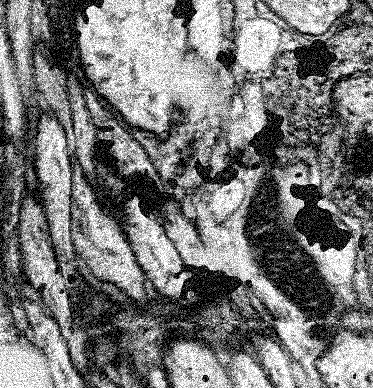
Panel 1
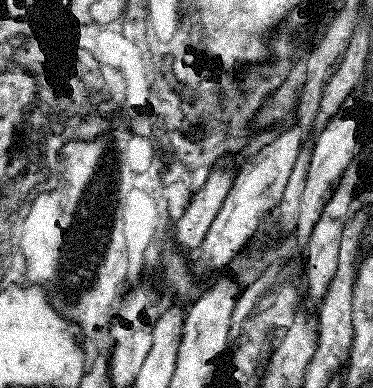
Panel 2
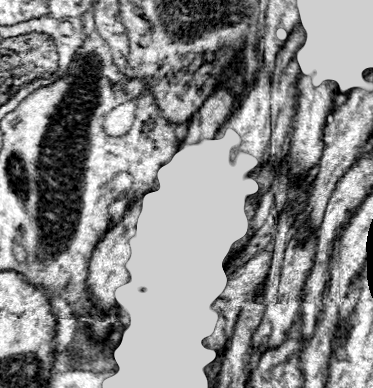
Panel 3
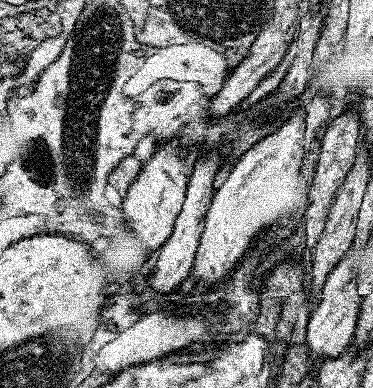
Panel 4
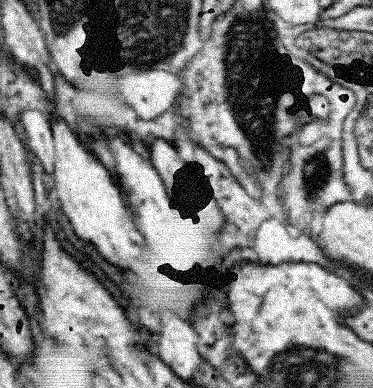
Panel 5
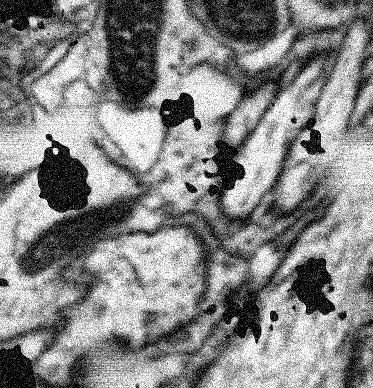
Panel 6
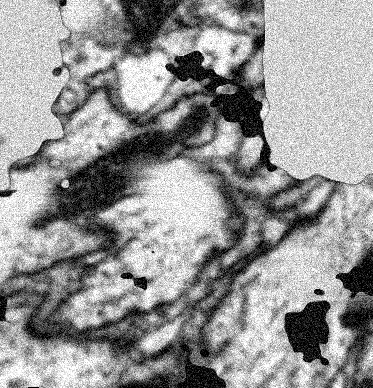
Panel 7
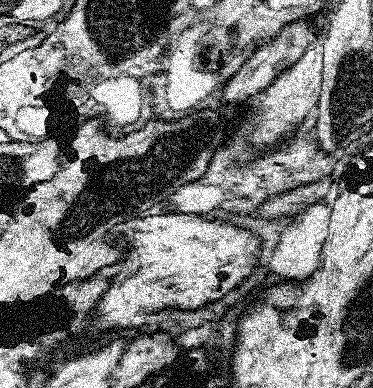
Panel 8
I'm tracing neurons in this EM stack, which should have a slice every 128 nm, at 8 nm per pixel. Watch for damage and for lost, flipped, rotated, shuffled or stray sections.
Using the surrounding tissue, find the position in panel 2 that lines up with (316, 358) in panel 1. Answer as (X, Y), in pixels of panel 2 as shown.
(72, 370)

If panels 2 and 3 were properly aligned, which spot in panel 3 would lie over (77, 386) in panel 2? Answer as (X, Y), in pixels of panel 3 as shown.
(33, 368)

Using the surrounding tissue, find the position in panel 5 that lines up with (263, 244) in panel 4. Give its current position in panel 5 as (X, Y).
(92, 277)

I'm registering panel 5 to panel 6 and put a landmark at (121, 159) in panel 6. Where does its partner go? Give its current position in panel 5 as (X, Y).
(272, 169)

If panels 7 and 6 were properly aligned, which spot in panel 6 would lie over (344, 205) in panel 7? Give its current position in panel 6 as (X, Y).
(356, 208)

